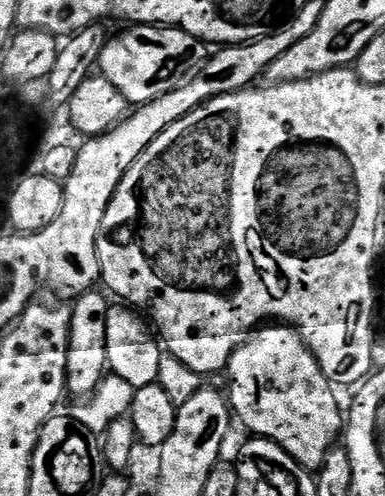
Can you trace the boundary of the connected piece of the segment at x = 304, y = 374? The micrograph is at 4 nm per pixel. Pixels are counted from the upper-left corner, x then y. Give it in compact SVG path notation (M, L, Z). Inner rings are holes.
M261 326L249 333L234 349L229 359L227 403L232 415L241 419L243 427L254 437L275 442L299 466L320 470L329 449L338 443L343 432L343 404L337 401L334 385L323 374L319 362L303 342L296 328Z

